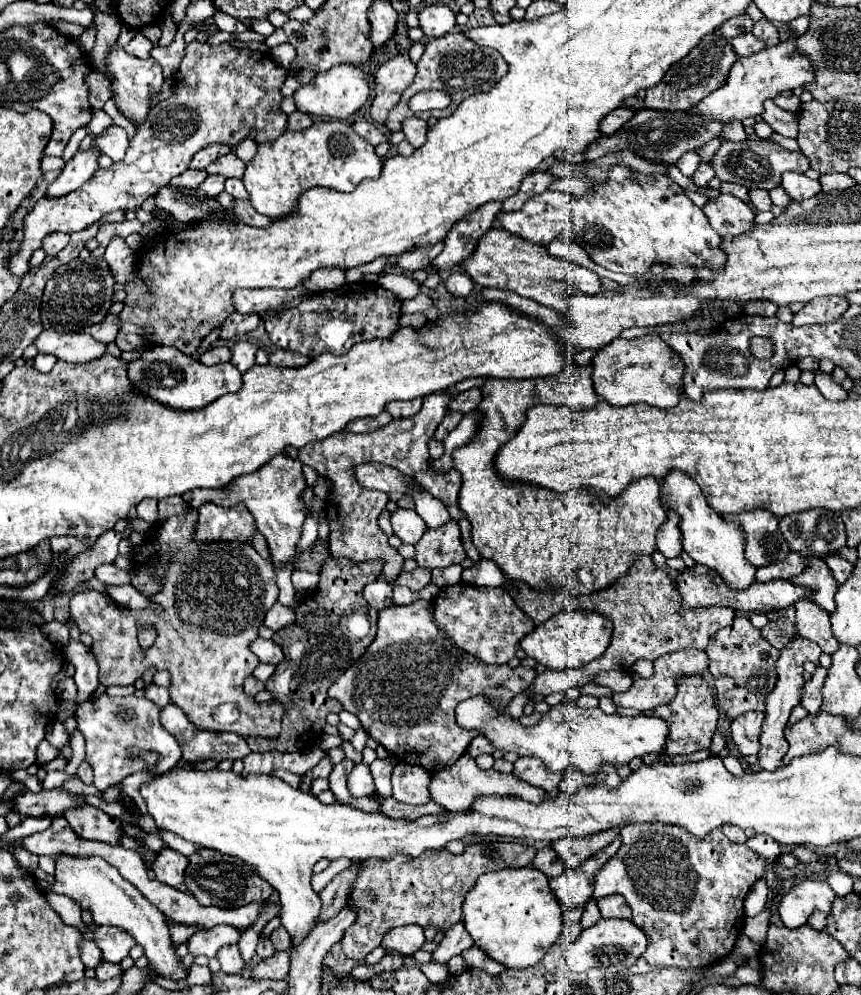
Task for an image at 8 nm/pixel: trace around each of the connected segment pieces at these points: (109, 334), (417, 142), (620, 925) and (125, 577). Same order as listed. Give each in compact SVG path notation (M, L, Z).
M107 315L99 325L89 325L89 329L87 329L85 333L93 335L97 341L111 343L111 341L115 341L119 329L121 329L121 319L119 319L119 315Z
M411 117L411 119L403 121L403 133L413 147L421 147L427 139L427 121L423 121L419 117Z
M599 919L593 927L583 929L577 941L565 947L563 957L571 971L597 967L597 969L603 969L605 973L619 973L635 965L635 961L641 957L645 949L647 949L647 937L643 929L637 927L631 919Z
M105 564L99 566L99 569L95 571L95 577L107 585L127 585L131 583L130 573L120 570L114 564Z

